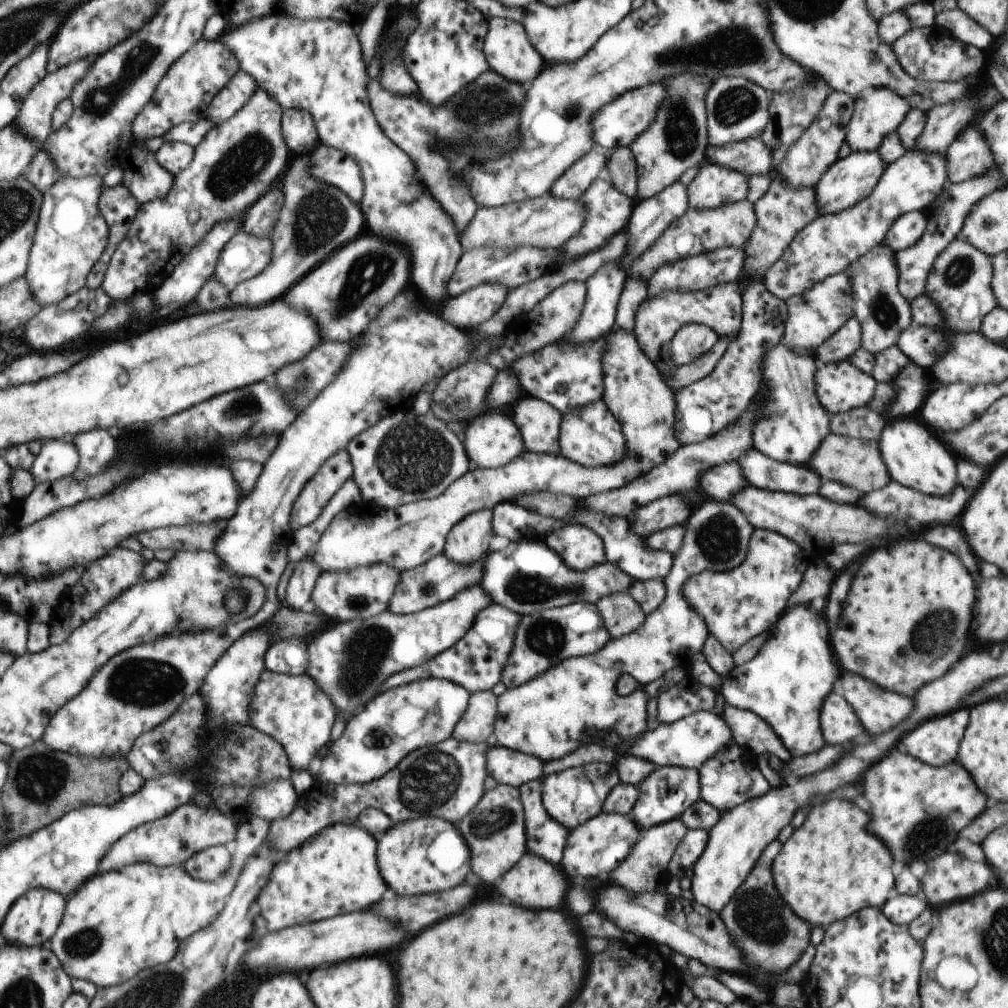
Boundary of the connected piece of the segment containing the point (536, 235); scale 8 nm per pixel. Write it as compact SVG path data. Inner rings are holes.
M550 194L542 195L519 203L510 203L502 208L480 208L476 210L474 222L459 234L459 241L463 252L494 246L494 248L518 248L518 246L532 246L532 248L558 249L574 234L580 232L586 218L586 208L576 200L556 198Z

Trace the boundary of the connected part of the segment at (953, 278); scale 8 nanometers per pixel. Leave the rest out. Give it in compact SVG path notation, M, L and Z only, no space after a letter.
M960 236L956 237L937 257L925 284L925 292L942 310L949 329L956 332L978 332L982 318L997 306L992 292L992 256L974 248Z

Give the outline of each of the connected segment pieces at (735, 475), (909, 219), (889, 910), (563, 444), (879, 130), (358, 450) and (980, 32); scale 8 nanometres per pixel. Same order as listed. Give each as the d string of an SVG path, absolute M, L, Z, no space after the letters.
M737 462L714 466L700 478L700 488L715 501L731 501L734 494L748 485L742 466Z
M923 211L902 214L886 233L884 243L893 251L901 251L914 246L914 243L922 238L926 224L928 224L928 220Z
M896 893L880 909L890 922L909 926L910 922L918 918L927 906L926 899L922 895L908 896Z
M602 399L561 416L558 444L564 458L582 466L610 466L612 462L622 462L626 456L626 440L620 424Z
M888 88L868 90L866 96L856 99L854 112L847 123L846 144L851 147L852 152L878 150L888 134L897 132L900 123L910 109L910 104L906 100L902 100L902 96L898 96L896 92L892 92Z
M402 409L394 416L382 418L378 424L371 426L350 440L346 448L353 466L352 479L360 488L365 504L374 503L383 509L393 509L419 500L431 499L444 494L444 491L461 476L468 472L470 459L463 443L434 410L426 414L415 414L411 409Z
M956 8L956 10L936 13L934 22L938 27L942 26L944 30L948 30L955 39L975 46L986 54L994 42L994 37L962 9Z

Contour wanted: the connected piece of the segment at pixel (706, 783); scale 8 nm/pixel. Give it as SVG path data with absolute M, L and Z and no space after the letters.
M736 742L704 760L699 768L701 799L719 811L728 812L748 800L760 798L770 792L770 784L758 769L757 755Z

